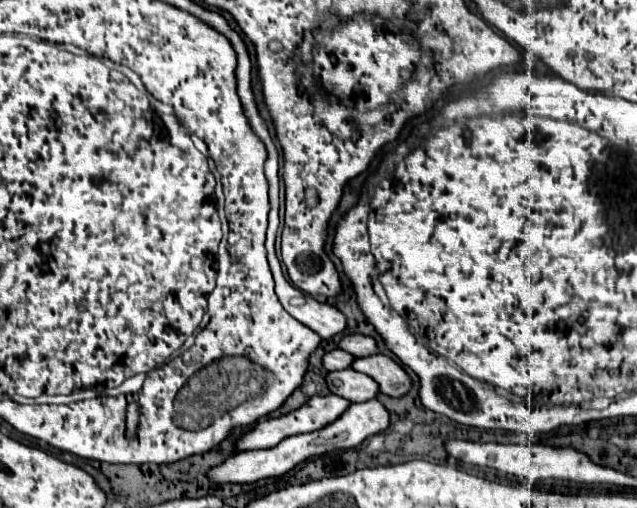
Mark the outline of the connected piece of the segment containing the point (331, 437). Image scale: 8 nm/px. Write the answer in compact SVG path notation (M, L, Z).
M370 399L366 403L350 403L350 407L330 425L326 425L318 431L312 431L312 433L286 437L282 443L278 443L276 447L270 447L270 449L236 453L232 457L224 459L220 465L212 467L206 475L212 483L240 483L240 485L242 483L256 483L260 479L280 477L280 475L288 473L294 465L306 461L308 457L322 455L322 453L328 453L328 451L336 451L336 449L358 447L366 437L382 433L388 427L388 423L390 423L390 415L378 399Z

